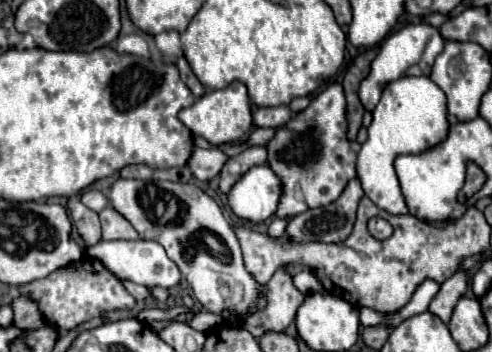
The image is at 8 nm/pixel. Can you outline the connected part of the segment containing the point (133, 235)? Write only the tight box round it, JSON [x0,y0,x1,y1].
[100,205,138,241]

